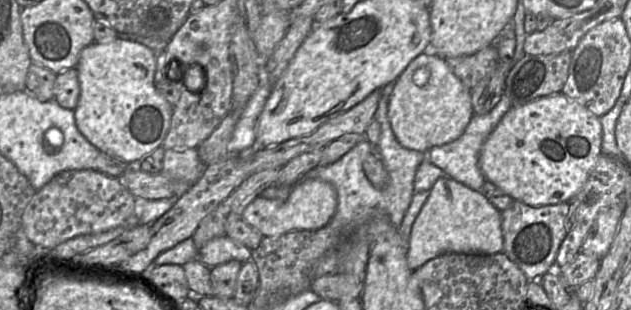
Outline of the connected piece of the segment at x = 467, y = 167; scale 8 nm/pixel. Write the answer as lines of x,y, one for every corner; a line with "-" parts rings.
502,93
500,100
491,111
483,115
473,114
465,131
458,139
441,146
435,146
426,152
430,162
441,168
448,177
482,193
482,187
486,179
478,165
480,147
485,137
510,108
510,99

